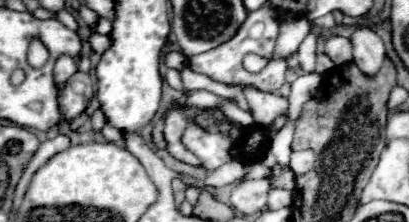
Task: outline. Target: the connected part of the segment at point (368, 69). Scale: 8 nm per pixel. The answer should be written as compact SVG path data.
M355 29L353 37L353 63L361 69L361 73L377 73L385 61L385 45L377 33L371 29Z

